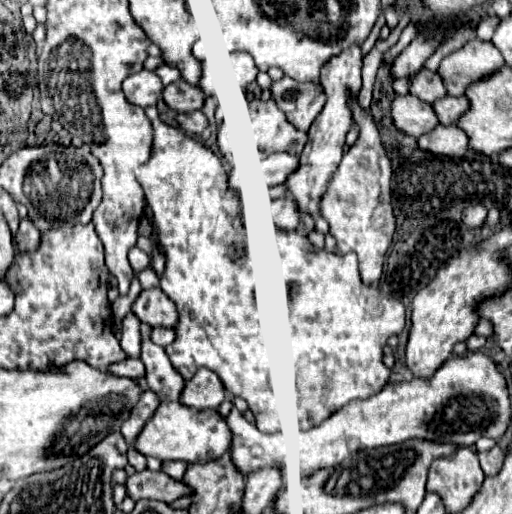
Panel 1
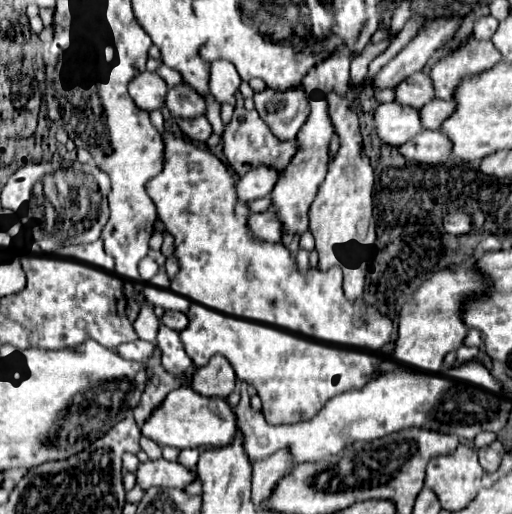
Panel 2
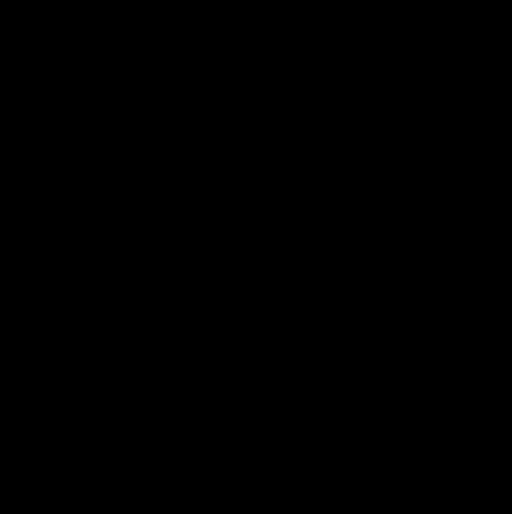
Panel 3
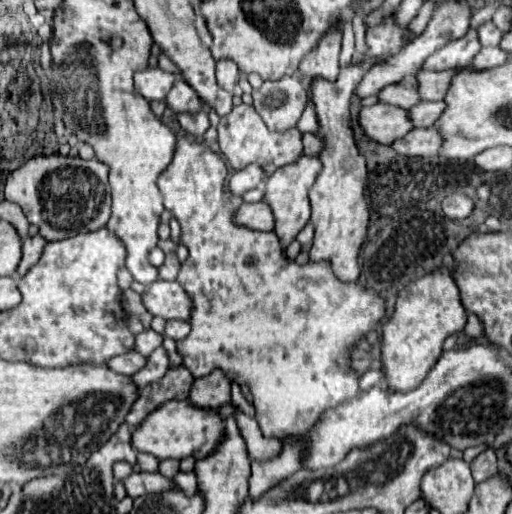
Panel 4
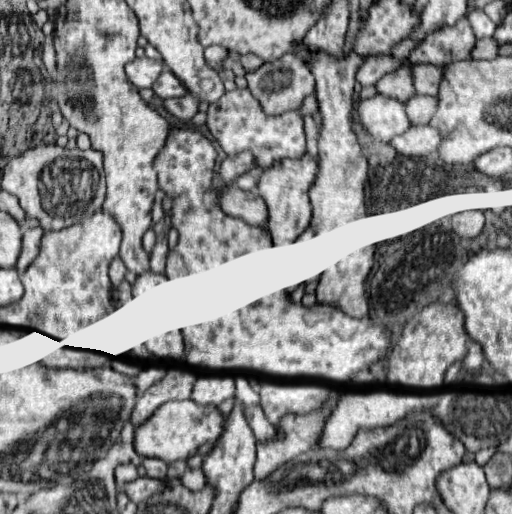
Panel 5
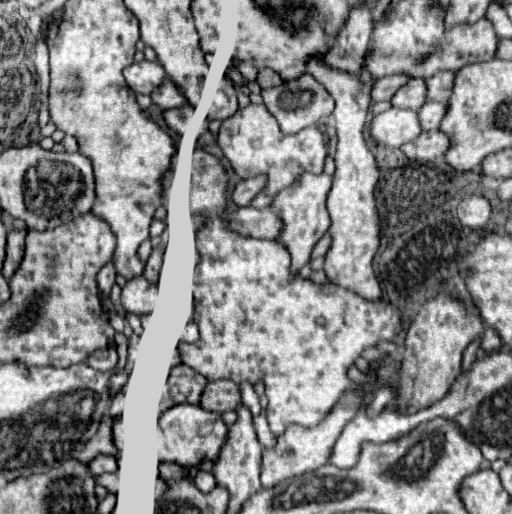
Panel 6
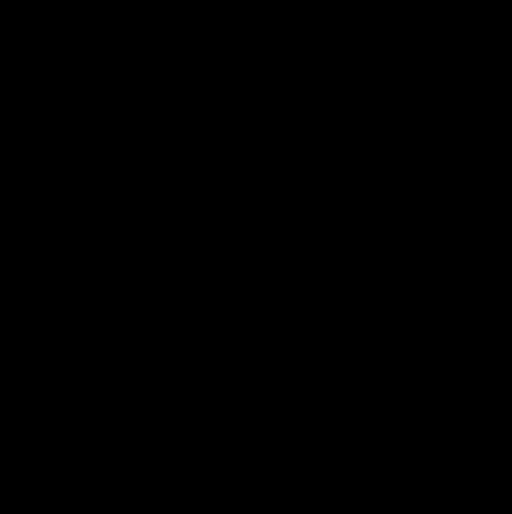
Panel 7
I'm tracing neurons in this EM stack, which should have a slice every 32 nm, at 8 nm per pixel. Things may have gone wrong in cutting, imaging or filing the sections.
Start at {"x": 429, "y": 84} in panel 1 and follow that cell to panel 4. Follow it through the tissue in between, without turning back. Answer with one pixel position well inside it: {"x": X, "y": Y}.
{"x": 404, "y": 95}

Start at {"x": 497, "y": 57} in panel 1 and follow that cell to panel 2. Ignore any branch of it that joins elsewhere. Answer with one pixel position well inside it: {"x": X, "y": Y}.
{"x": 478, "y": 55}

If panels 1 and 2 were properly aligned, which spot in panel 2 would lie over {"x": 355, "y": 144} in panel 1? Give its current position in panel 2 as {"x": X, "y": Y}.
{"x": 340, "y": 153}

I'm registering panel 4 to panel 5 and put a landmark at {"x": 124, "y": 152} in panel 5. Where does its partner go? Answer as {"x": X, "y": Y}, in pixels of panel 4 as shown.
{"x": 130, "y": 168}

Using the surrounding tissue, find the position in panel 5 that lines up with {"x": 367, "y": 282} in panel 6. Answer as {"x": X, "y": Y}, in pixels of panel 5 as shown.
{"x": 355, "y": 304}

